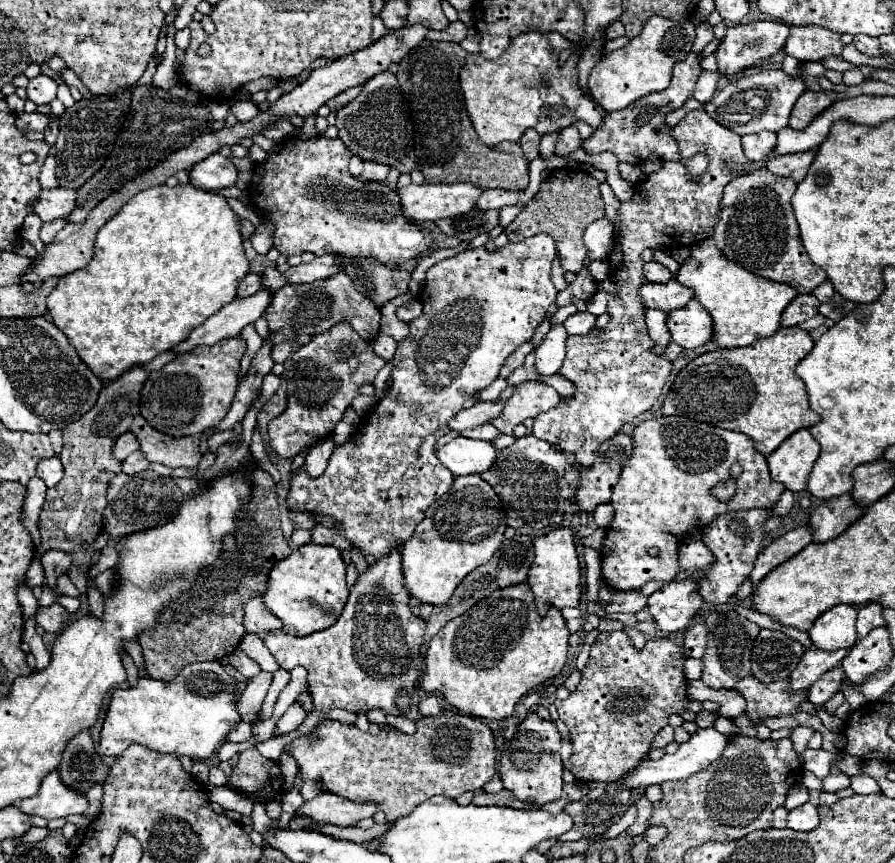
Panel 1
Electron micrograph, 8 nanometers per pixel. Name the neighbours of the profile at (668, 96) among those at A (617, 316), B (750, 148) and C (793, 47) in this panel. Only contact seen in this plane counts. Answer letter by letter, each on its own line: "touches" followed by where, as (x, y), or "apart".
A: touches (676, 146)
B: apart
C: apart

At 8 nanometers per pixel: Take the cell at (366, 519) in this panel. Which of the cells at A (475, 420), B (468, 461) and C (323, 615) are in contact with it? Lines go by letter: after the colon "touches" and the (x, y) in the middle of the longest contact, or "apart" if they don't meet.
A: touches (459, 412)
B: touches (443, 464)
C: touches (327, 544)

